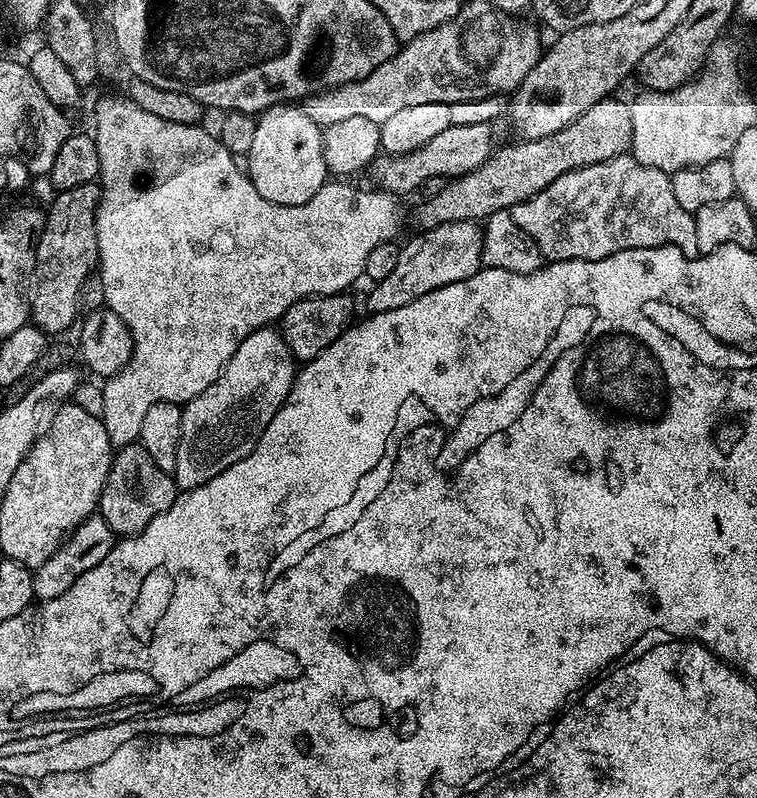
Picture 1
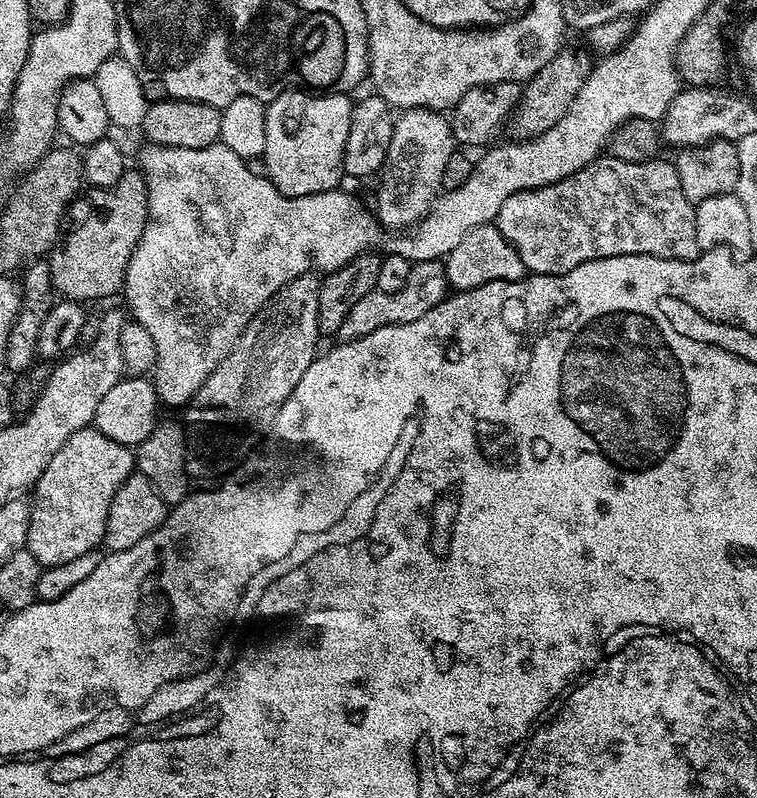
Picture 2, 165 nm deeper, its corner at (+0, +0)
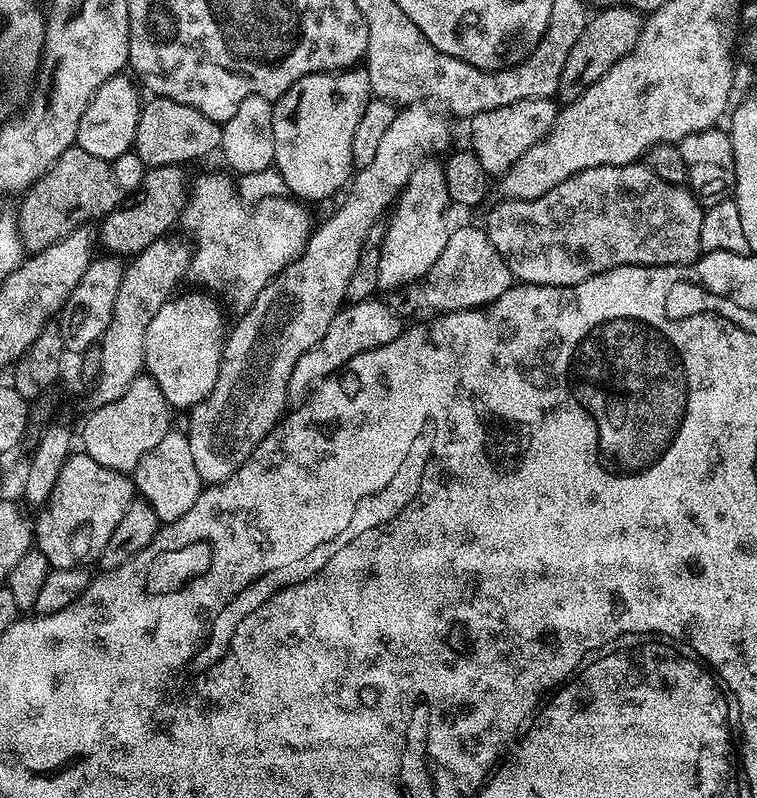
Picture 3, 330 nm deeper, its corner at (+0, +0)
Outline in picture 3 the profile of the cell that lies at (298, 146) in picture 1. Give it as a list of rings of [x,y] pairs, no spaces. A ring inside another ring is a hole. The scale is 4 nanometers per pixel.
[[[345,70],[304,76],[273,103],[274,167],[285,179],[293,197],[304,202],[328,200],[351,181],[354,130],[371,99],[367,71]]]

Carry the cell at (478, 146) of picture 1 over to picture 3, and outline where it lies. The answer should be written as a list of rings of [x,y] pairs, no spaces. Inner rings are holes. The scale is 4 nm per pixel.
[[[602,8],[595,14],[597,16],[593,15],[582,30],[578,42],[574,42],[570,55],[566,58],[566,66],[562,66],[558,96],[564,104],[572,104],[582,98],[582,94],[586,94],[586,90],[590,90],[590,86],[594,86],[594,82],[598,82],[598,78],[602,78],[602,74],[614,66],[614,62],[626,58],[626,54],[634,50],[640,37],[642,16],[635,8]]]

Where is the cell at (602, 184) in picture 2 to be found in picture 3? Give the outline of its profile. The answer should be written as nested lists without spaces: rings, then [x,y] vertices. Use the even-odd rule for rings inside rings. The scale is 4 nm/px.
[[[644,162],[623,164],[622,166],[594,166],[593,168],[576,172],[570,178],[566,178],[566,182],[558,182],[558,186],[554,186],[554,190],[546,190],[546,194],[542,194],[542,198],[534,198],[533,200],[509,200],[504,198],[499,202],[501,204],[488,216],[486,231],[490,242],[494,242],[494,250],[498,250],[498,254],[502,254],[502,258],[506,262],[508,269],[512,271],[513,277],[517,281],[526,284],[549,284],[550,286],[561,288],[571,284],[580,284],[586,278],[596,276],[600,272],[605,272],[618,266],[630,266],[631,264],[637,264],[638,266],[692,264],[695,260],[699,260],[702,255],[700,239],[702,238],[702,218],[704,217],[705,209],[687,187],[671,184],[662,178],[658,178],[658,174],[654,174],[654,170],[650,170],[647,163]]]

